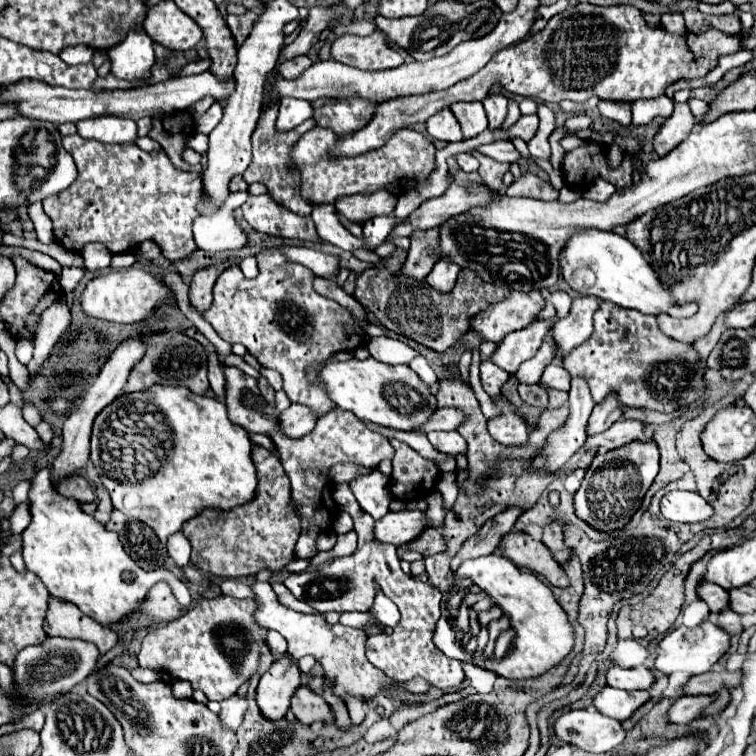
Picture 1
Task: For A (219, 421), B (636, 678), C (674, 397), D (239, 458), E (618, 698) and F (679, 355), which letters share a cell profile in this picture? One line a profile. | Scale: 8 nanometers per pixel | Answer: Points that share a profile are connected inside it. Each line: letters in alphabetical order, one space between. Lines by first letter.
A D
B
C F
E

